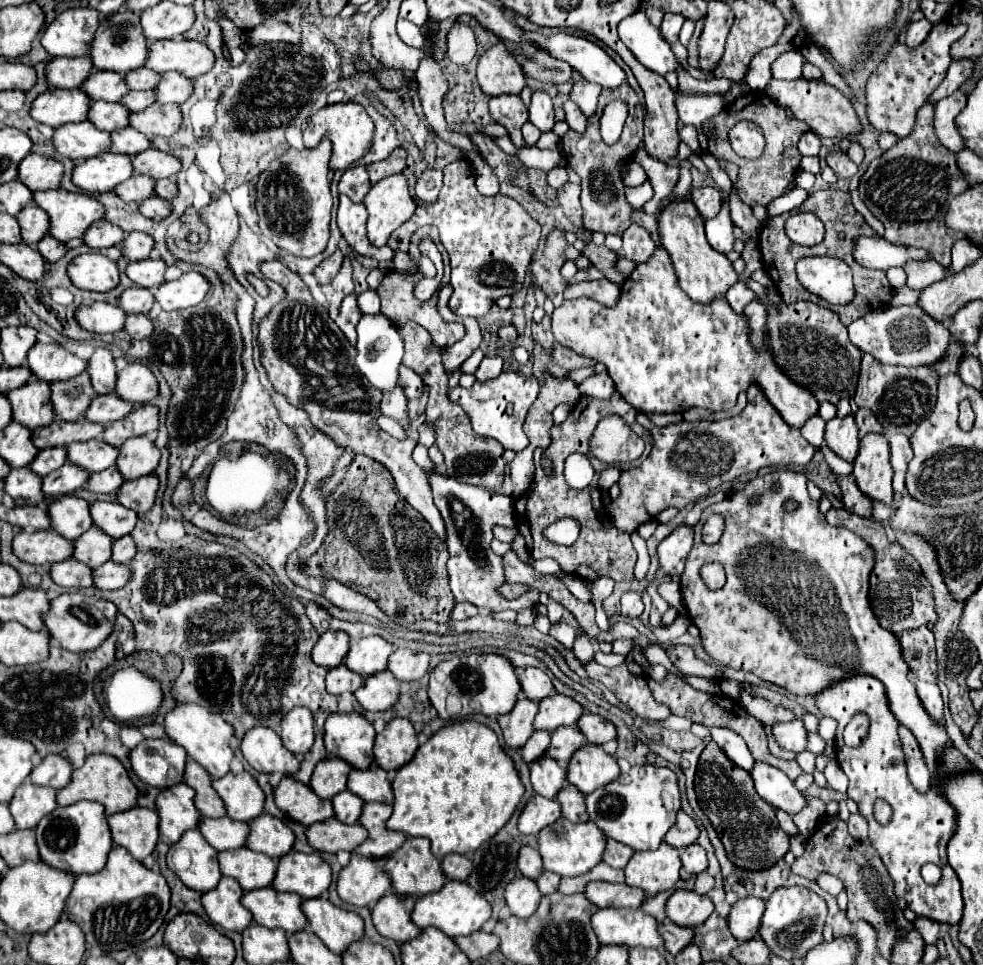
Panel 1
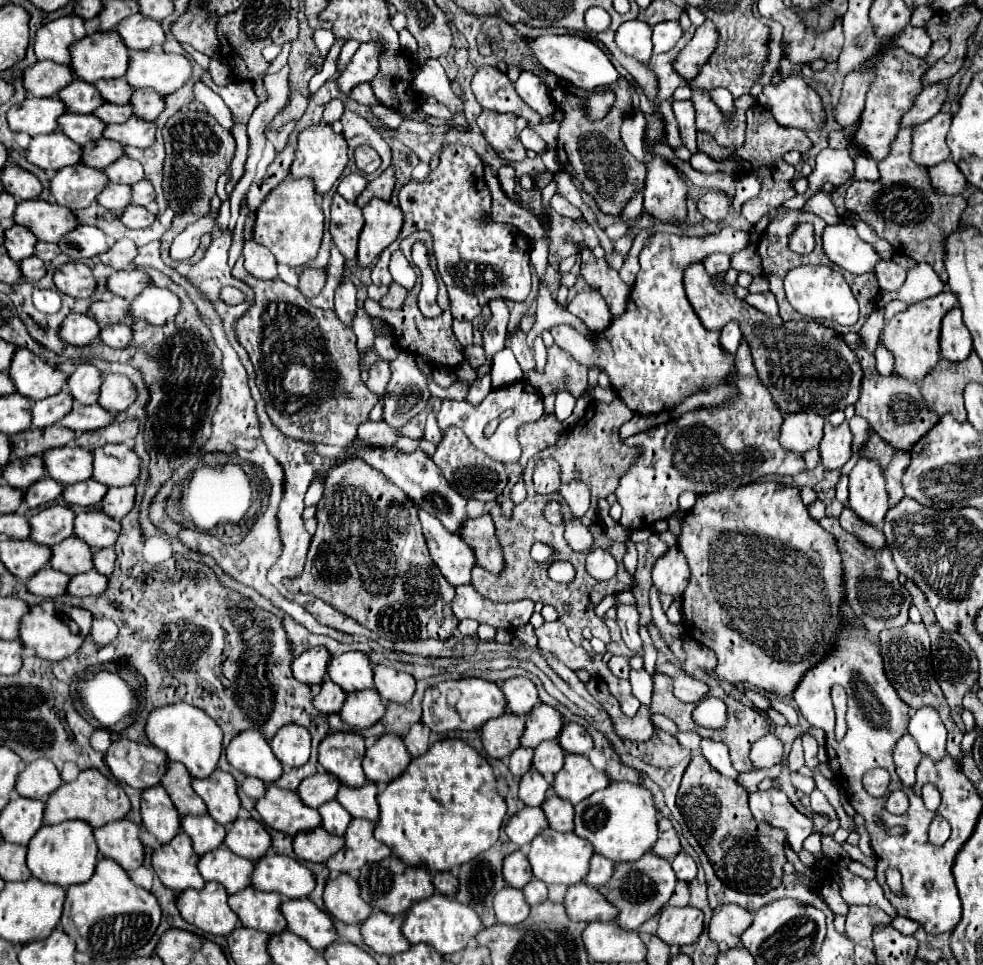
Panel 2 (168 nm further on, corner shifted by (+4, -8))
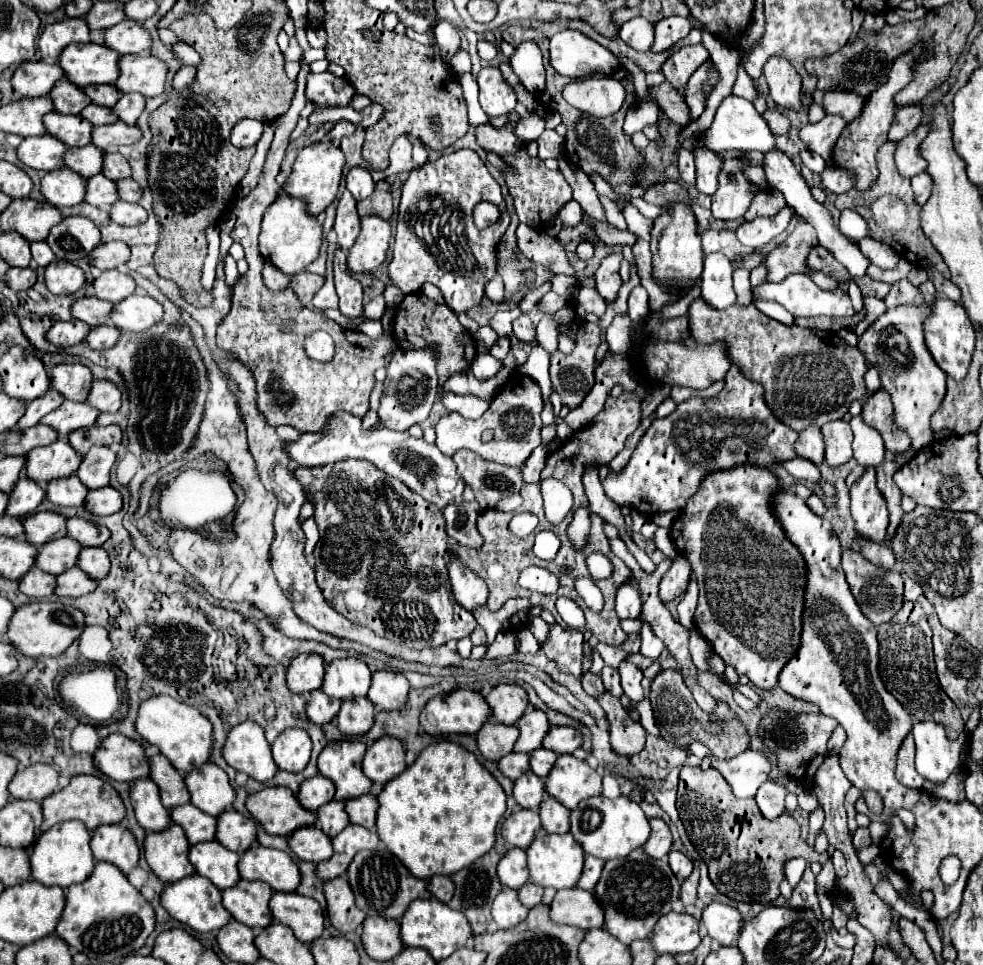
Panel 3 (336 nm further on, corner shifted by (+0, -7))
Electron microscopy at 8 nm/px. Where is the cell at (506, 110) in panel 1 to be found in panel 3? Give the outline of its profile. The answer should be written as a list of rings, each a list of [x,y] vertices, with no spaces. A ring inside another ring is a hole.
[[[512,114],[510,122],[504,128],[478,126],[476,128],[476,142],[486,152],[498,154],[510,166],[510,170],[502,172],[502,174],[506,178],[508,192],[514,198],[514,206],[516,206],[516,214],[518,214],[520,222],[526,224],[526,226],[530,226],[532,230],[546,230],[548,224],[552,222],[552,218],[572,200],[572,188],[564,180],[564,176],[560,174],[560,170],[548,170],[539,157],[530,158],[528,156],[526,146],[522,142],[518,142],[518,138],[514,134],[514,128],[512,128],[518,118],[520,118],[518,114]],[[552,194],[556,194],[554,196],[556,200],[552,200]]]

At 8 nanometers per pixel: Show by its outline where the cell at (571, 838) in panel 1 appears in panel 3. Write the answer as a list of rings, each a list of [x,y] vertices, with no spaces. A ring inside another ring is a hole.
[[[540,834],[536,840],[528,846],[528,868],[530,868],[530,880],[542,888],[574,888],[576,880],[580,878],[582,864],[584,864],[584,850],[576,840],[572,840],[572,834]]]

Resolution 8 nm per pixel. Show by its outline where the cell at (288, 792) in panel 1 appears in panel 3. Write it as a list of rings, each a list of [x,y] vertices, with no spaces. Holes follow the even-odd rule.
[[[268,786],[248,796],[246,808],[274,836],[290,836],[296,828],[316,822],[316,814],[300,808],[294,792],[284,786]]]

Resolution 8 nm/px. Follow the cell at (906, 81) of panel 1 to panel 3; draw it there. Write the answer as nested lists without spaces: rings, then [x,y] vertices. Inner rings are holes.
[[[912,48],[912,52],[906,52],[904,56],[898,56],[896,62],[892,64],[890,68],[890,74],[888,74],[888,82],[884,86],[880,86],[864,104],[862,108],[862,114],[850,122],[836,146],[834,146],[834,152],[832,152],[832,162],[836,166],[840,166],[842,170],[846,170],[848,174],[854,176],[854,190],[860,190],[860,192],[866,192],[868,188],[872,188],[872,184],[876,182],[878,178],[878,168],[876,168],[876,148],[880,148],[880,144],[886,142],[886,136],[888,136],[888,128],[890,128],[890,122],[894,118],[894,110],[896,110],[896,104],[892,104],[892,96],[896,92],[900,92],[910,80],[912,80],[912,66],[914,62],[918,60],[918,56],[922,54],[922,48]]]

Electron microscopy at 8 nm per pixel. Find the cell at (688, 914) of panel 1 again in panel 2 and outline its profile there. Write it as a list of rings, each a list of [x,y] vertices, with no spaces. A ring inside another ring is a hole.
[[[666,905],[660,915],[658,937],[668,945],[688,945],[696,943],[702,933],[704,913],[696,907],[672,907]]]

